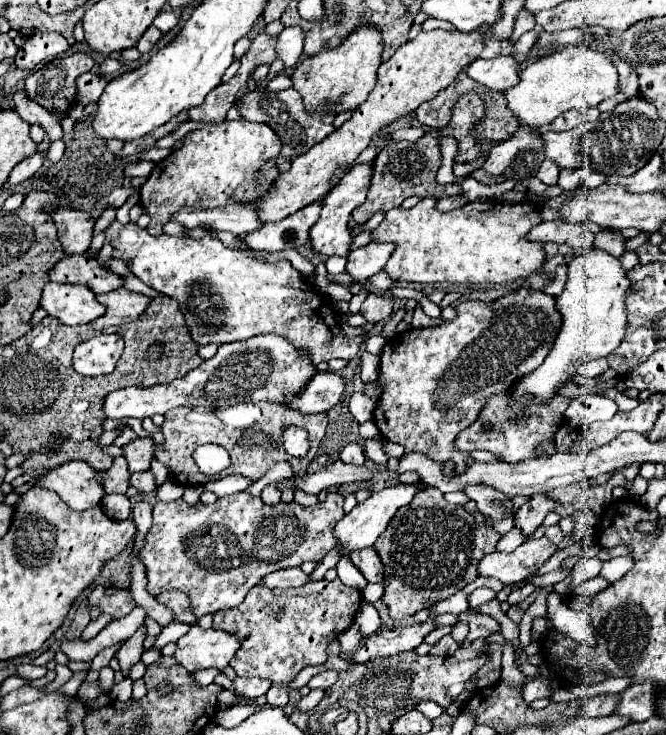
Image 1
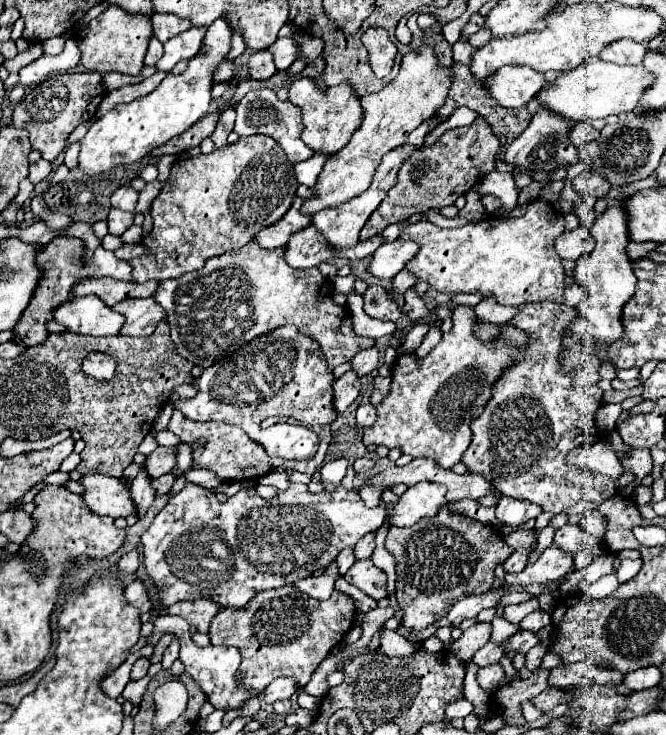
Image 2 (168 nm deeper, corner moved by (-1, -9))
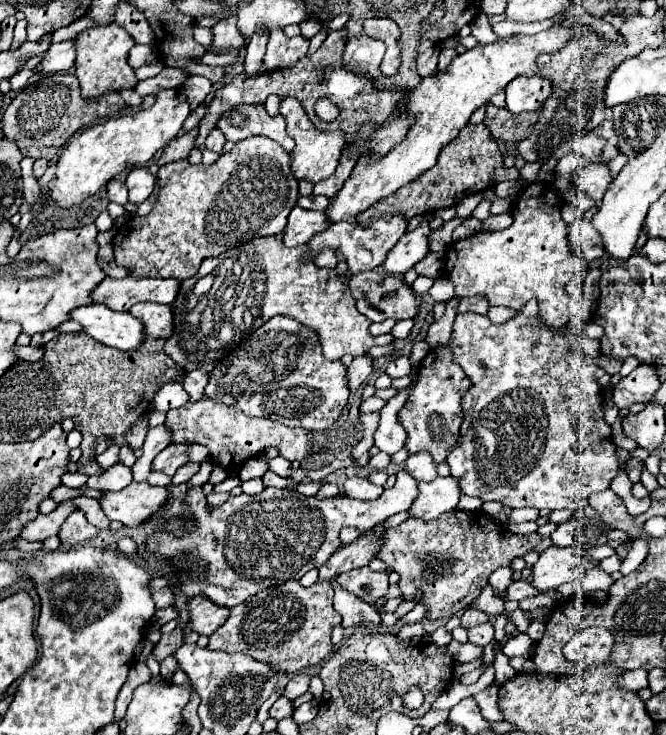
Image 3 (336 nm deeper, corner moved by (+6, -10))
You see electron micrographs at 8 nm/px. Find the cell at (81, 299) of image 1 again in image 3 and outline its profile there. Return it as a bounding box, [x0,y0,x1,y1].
[71,304,145,352]

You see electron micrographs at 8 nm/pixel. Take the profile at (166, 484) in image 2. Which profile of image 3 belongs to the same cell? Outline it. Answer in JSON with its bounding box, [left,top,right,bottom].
[173,462,199,484]

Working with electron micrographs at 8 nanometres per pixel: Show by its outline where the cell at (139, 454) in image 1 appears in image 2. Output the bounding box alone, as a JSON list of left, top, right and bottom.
[144,447,176,479]

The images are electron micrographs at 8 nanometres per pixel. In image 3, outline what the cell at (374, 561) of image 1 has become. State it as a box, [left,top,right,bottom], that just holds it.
[337,566,389,604]

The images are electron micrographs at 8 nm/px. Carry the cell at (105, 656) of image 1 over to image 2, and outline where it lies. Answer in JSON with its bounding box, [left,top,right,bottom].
[128,615,250,709]

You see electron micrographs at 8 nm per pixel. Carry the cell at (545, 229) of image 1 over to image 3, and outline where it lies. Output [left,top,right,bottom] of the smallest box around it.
[569,218,605,262]

